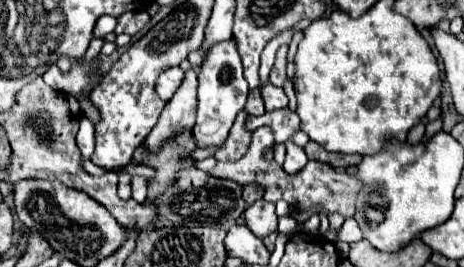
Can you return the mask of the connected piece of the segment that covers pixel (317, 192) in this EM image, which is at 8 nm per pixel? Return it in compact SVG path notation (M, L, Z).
M259 127L253 131L253 141L251 141L251 147L247 151L247 155L239 161L233 161L233 163L217 163L209 175L211 177L217 177L217 179L231 179L235 183L241 183L241 187L249 185L249 183L255 183L259 187L263 187L263 199L265 201L279 201L279 199L285 199L291 207L295 209L309 209L313 205L321 205L321 213L341 213L343 217L353 217L355 213L355 199L357 199L357 193L361 191L361 181L347 175L347 173L337 173L331 165L325 165L325 163L319 163L319 161L309 161L297 175L289 175L283 171L283 167L275 161L265 161L263 153L265 149L271 149L273 147L273 131L271 127Z

